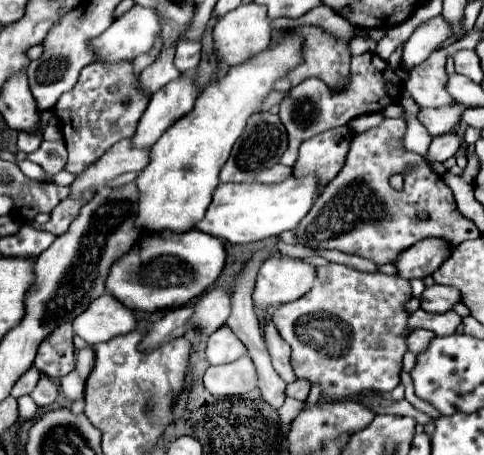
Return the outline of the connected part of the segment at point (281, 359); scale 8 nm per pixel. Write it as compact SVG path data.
M271 319L265 321L265 325L263 325L263 339L265 339L265 343L267 343L273 369L281 375L281 379L283 379L285 383L293 383L293 381L295 381L295 375L293 375L291 363L289 363L291 349L287 347L287 343L283 343L283 337L279 337L279 331L275 331L273 325L275 325L275 323L273 323Z

